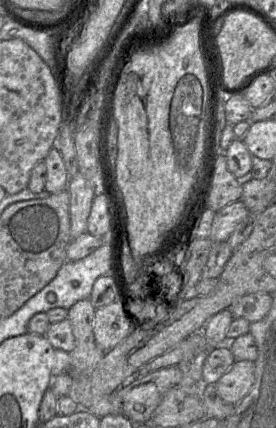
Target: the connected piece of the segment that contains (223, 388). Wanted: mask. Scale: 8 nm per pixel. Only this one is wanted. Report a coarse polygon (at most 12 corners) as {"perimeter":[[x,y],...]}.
{"perimeter":[[241,360],[215,382],[237,405],[253,386],[255,365]]}

